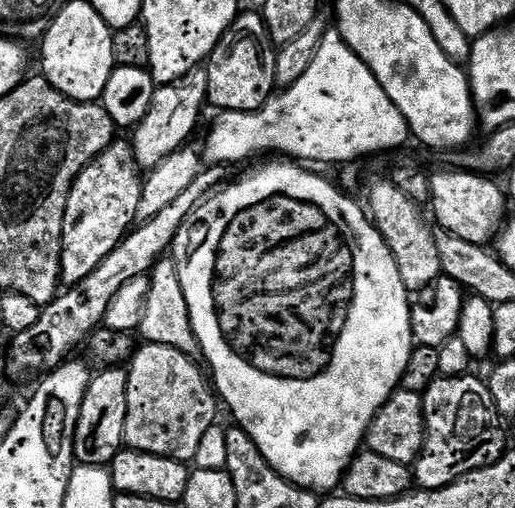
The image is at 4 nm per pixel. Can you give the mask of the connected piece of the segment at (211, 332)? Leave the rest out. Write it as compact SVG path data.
M271 160L279 162L271 162L268 166L263 166L260 170L255 170L252 174L244 176L240 182L224 185L218 192L212 193L201 205L196 208L193 213L185 220L185 224L177 232L175 244L173 247L173 257L175 266L179 270L179 279L181 280L181 288L185 292L185 300L189 304L189 316L193 324L193 332L199 341L199 349L202 357L207 357L207 362L211 365L209 368L210 377L213 379L214 389L217 391L218 397L225 405L231 409L231 414L236 418L238 429L244 430L253 440L253 444L257 444L257 448L261 452L261 456L265 456L267 463L278 472L285 480L292 482L294 486L300 486L302 490L314 490L316 492L335 492L340 489L343 481L343 475L347 473L351 467L351 461L354 460L356 454L360 453L361 447L364 445L367 437L367 429L369 424L375 418L377 411L383 407L389 400L389 396L394 390L400 389L403 373L405 372L405 364L409 364L409 356L411 351L415 349L417 343L413 332L411 331L411 308L412 299L409 300L409 292L405 288L405 284L401 284L401 272L397 272L397 264L393 260L393 256L389 252L389 248L385 244L385 240L381 236L381 232L376 228L375 223L371 221L368 211L362 205L359 206L344 192L338 185L334 186L327 178L322 178L319 174L310 174L310 169L304 168L302 165L296 164L291 160Z

